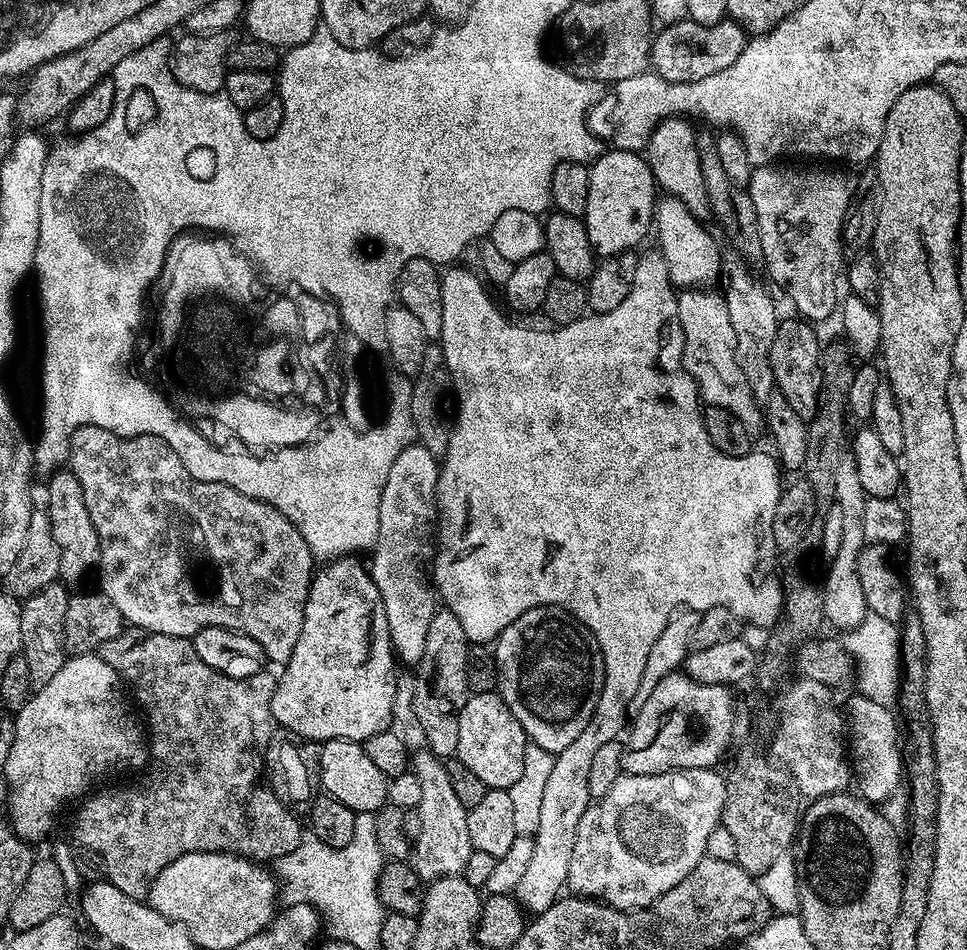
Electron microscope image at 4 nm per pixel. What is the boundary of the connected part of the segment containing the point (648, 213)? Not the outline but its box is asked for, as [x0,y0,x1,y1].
[583,150,658,257]

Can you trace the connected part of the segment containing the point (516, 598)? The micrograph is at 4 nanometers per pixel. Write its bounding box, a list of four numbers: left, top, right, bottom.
[434,250,782,701]

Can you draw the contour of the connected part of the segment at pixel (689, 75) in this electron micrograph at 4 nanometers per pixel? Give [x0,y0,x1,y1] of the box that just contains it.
[650,18,746,82]

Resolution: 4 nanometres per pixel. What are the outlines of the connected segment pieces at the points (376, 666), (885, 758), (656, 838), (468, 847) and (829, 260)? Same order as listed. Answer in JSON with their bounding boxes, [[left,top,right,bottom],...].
[[272,558,398,742],[848,694,902,802],[567,768,726,910],[410,750,474,882],[747,162,853,322]]

